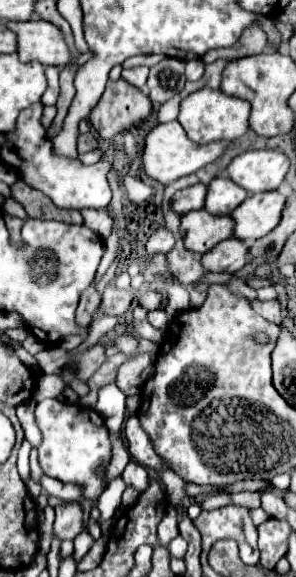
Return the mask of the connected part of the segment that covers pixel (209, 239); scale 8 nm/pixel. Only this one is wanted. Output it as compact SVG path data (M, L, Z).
M206 209L182 215L180 233L184 245L196 253L208 253L220 241L234 235L234 219L230 215L212 215Z

